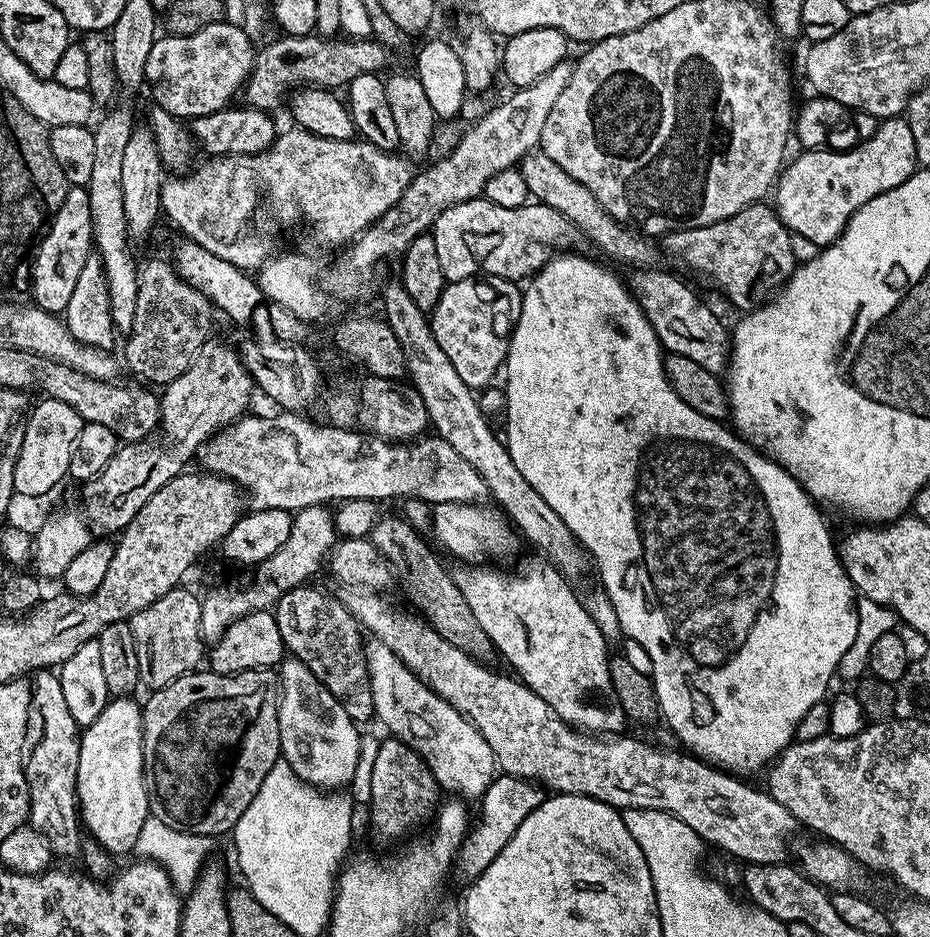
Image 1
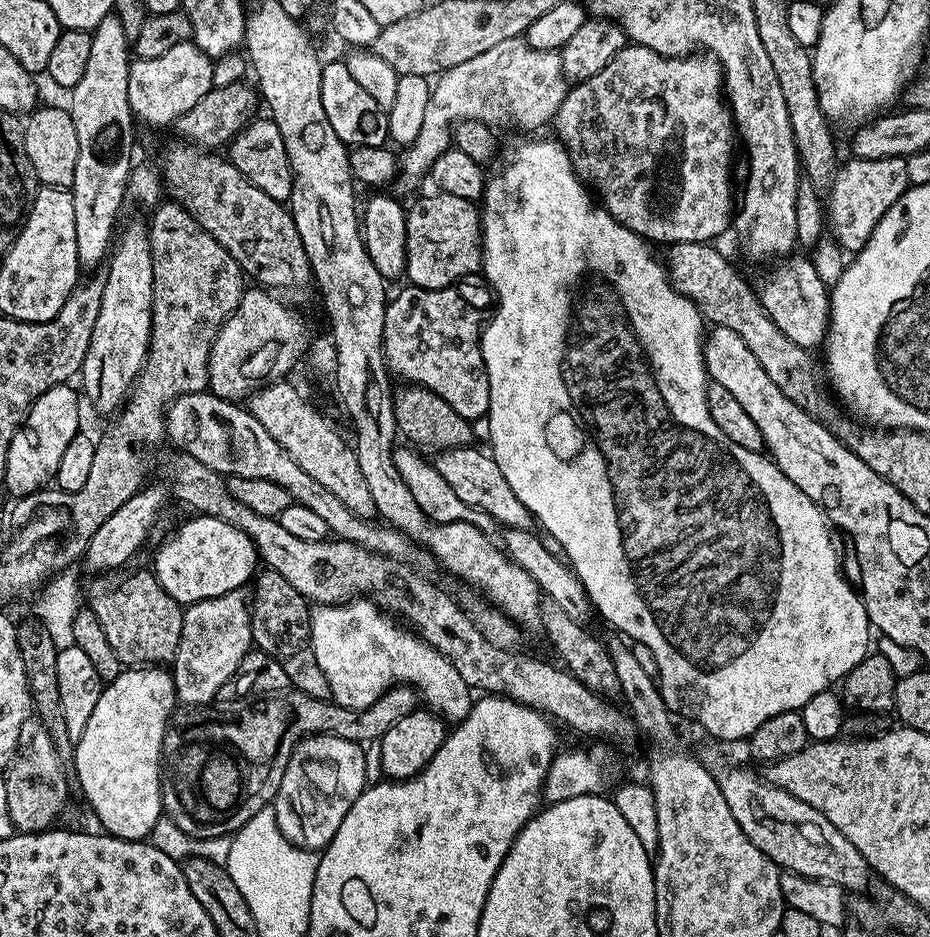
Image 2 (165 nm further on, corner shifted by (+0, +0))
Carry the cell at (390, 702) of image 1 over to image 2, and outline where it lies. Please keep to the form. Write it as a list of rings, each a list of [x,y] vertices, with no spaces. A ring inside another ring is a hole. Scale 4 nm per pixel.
[[[357,598],[343,604],[321,604],[311,609],[313,654],[329,682],[331,699],[347,708],[365,708],[370,706],[370,702],[378,702],[378,698],[396,684],[410,684],[422,697],[423,703],[425,700],[428,703],[425,705],[441,717],[468,716],[474,703],[474,692],[466,682],[462,682],[462,674],[458,674],[447,658],[420,639],[415,631],[399,628],[395,622],[372,598]]]

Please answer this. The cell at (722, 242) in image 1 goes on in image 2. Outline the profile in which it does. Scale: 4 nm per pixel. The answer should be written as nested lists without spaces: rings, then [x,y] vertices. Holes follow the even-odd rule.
[[[807,255],[795,256],[779,261],[780,266],[758,284],[758,295],[774,326],[778,326],[790,342],[816,350],[823,345],[828,334],[828,317],[832,314],[830,288],[818,278],[815,266]]]

